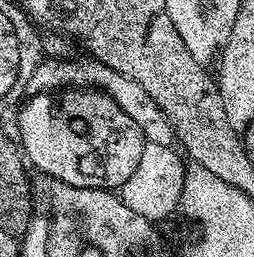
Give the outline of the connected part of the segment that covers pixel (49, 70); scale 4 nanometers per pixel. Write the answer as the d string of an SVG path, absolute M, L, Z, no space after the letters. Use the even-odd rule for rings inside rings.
M91 57L72 58L45 58L34 69L27 90L32 93L56 93L61 89L103 91L128 114L130 121L134 121L134 125L138 125L138 129L142 129L145 140L166 146L173 146L177 142L176 133L170 125L170 121L166 121L166 113L162 113L162 109L158 109L158 105L154 103L154 97L150 97L150 93L146 93L146 89L142 89L142 85L138 85L138 81L130 81L130 77L122 77L122 73L114 73L114 69L97 63Z

